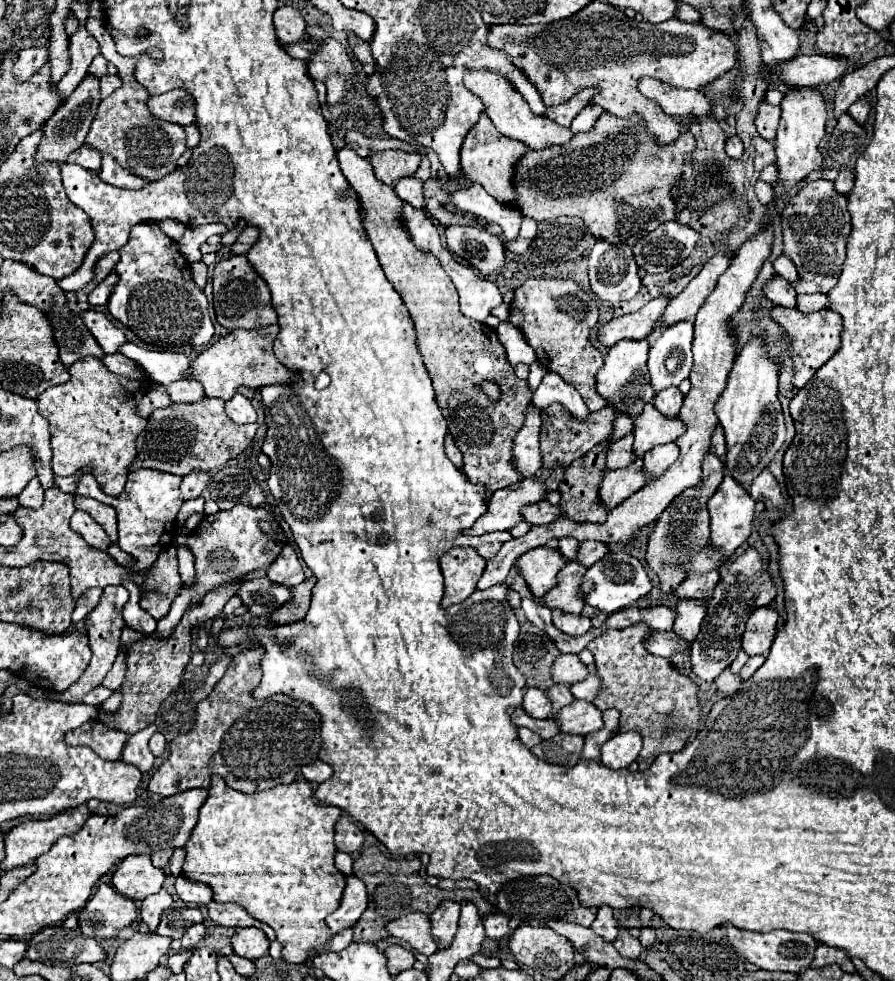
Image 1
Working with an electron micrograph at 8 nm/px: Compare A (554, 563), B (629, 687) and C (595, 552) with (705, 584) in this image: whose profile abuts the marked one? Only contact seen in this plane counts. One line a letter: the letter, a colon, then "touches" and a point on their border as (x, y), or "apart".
A: apart
B: apart
C: apart

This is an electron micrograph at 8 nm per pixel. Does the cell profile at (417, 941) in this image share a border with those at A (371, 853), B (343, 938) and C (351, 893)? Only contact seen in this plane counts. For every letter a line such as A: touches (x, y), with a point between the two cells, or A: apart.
A: touches (407, 913)
B: apart
C: apart

